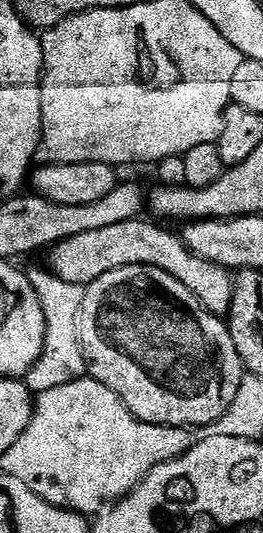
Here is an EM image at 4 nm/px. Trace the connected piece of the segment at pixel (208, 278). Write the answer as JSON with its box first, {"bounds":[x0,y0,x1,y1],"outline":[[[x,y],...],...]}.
{"bounds":[50,218,235,318],"outline":[[[136,218],[129,222],[120,222],[118,226],[105,226],[105,230],[92,230],[86,234],[77,234],[65,242],[50,249],[50,271],[58,280],[84,286],[93,283],[101,274],[109,270],[121,270],[121,266],[153,266],[165,270],[177,282],[189,290],[205,308],[215,316],[223,318],[231,311],[235,282],[228,269],[217,266],[187,249],[182,237],[158,228],[150,219]]]}

